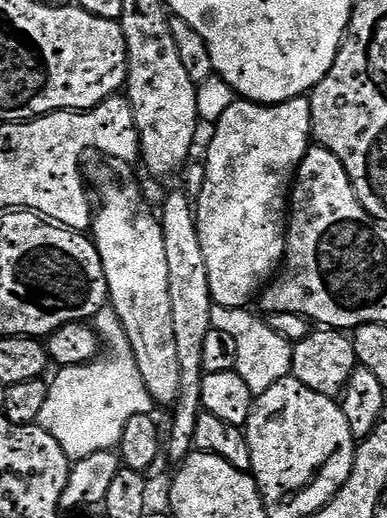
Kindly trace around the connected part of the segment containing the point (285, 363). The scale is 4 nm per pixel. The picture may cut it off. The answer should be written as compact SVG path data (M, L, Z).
M222 308L212 309L212 327L218 330L226 330L226 334L234 337L234 343L238 345L238 362L236 372L250 386L253 397L263 394L274 386L274 382L282 382L292 371L293 345L282 334L278 334L271 328L267 319L258 317L248 308Z

